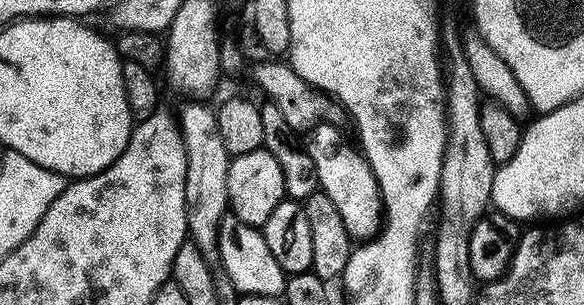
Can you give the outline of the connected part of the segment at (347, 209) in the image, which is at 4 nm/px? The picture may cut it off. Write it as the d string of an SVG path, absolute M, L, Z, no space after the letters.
M323 121L310 129L305 137L305 148L313 167L317 167L319 188L333 201L351 239L362 243L370 241L380 232L385 221L383 196L375 176L362 152L343 138L344 130L338 125Z

